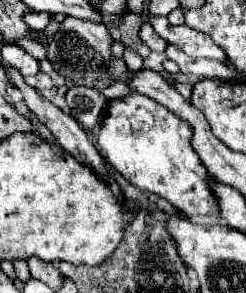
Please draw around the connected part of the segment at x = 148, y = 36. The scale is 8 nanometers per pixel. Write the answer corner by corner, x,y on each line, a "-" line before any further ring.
144,22
144,24
142,24
142,28
140,28
140,38
142,38
142,42
144,42
152,52
164,52
164,48
166,48
166,40
160,38
160,36
154,32
154,28
152,28
150,22

